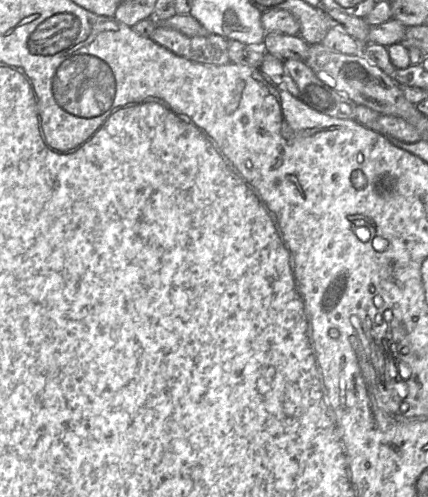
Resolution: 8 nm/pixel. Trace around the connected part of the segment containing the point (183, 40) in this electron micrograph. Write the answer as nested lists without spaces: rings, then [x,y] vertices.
[[[157,25],[150,39],[192,62],[214,65],[230,62],[228,39],[213,33],[189,37],[177,30]]]

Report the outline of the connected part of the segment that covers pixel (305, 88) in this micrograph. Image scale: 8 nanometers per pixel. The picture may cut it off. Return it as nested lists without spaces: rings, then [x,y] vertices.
[[[288,59],[283,63],[306,105],[334,118],[355,119],[357,104],[323,82],[305,62]]]

